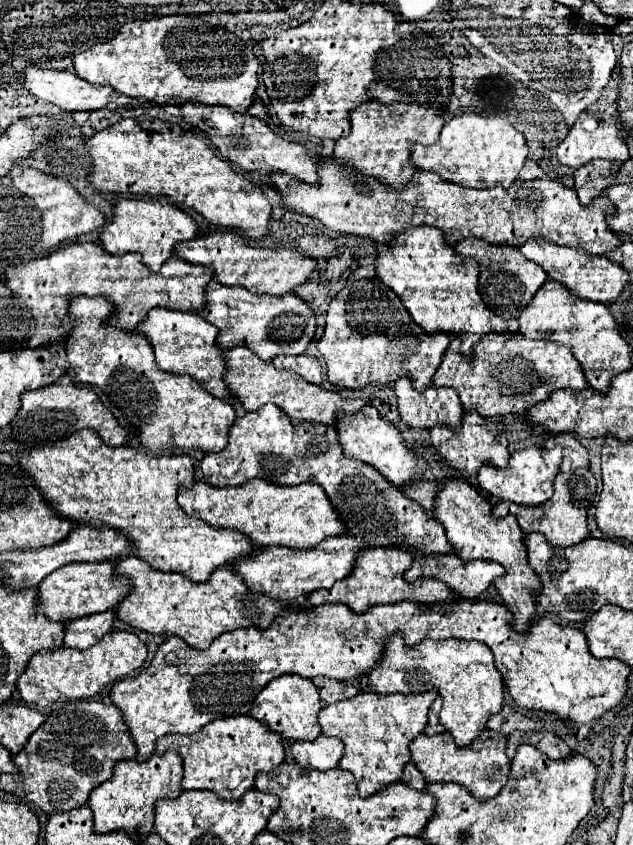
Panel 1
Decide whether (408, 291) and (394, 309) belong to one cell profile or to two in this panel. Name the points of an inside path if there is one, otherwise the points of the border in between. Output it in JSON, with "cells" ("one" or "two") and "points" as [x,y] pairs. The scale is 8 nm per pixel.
{"cells":"two","points":[[377,277],[388,288],[394,290],[400,297],[402,304],[404,304],[404,308],[408,310],[410,316],[414,319],[414,322],[426,334]]}

